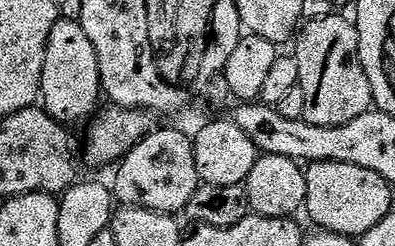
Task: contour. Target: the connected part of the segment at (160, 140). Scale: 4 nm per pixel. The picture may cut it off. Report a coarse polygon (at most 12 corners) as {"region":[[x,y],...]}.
{"region":[[151,130],[117,163],[122,206],[181,215],[200,184],[194,139]]}

